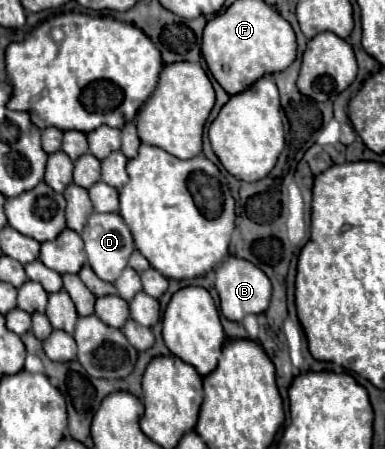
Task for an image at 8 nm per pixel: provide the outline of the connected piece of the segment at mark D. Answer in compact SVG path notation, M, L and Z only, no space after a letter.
M92 213L88 217L88 223L82 231L82 239L84 239L84 249L88 255L88 263L94 269L94 273L104 279L114 283L122 269L128 265L128 257L134 251L134 241L132 241L132 233L128 229L128 225L124 223L124 219L118 213Z

